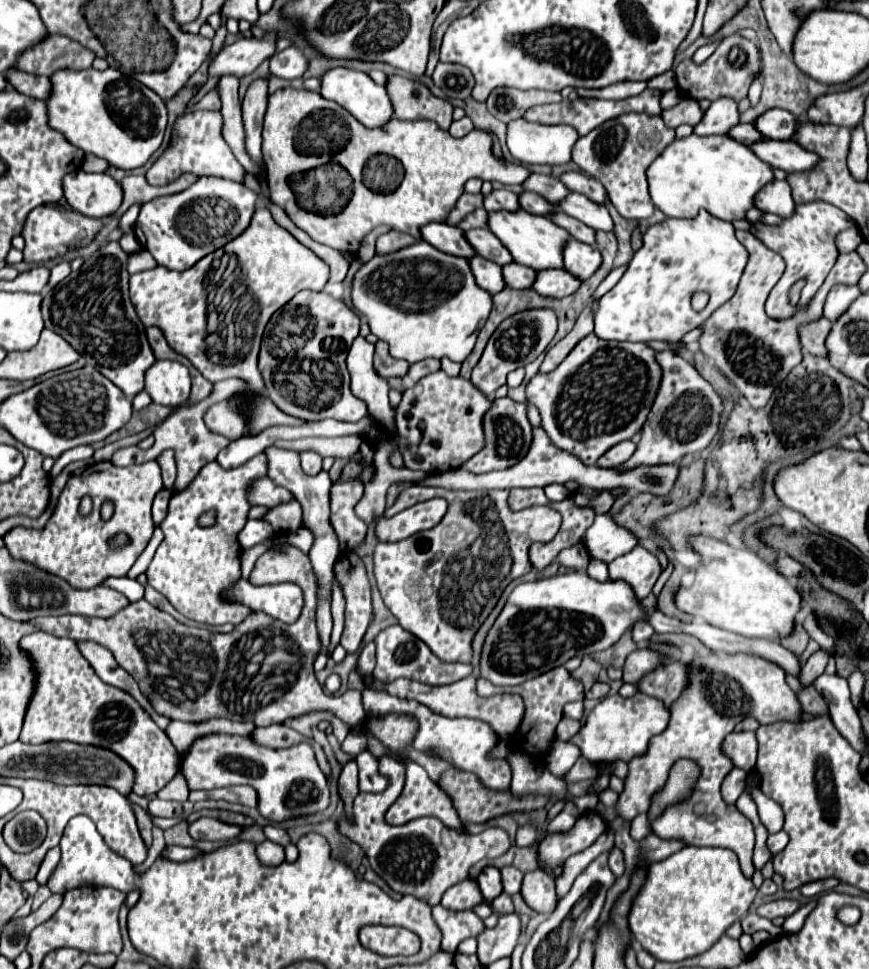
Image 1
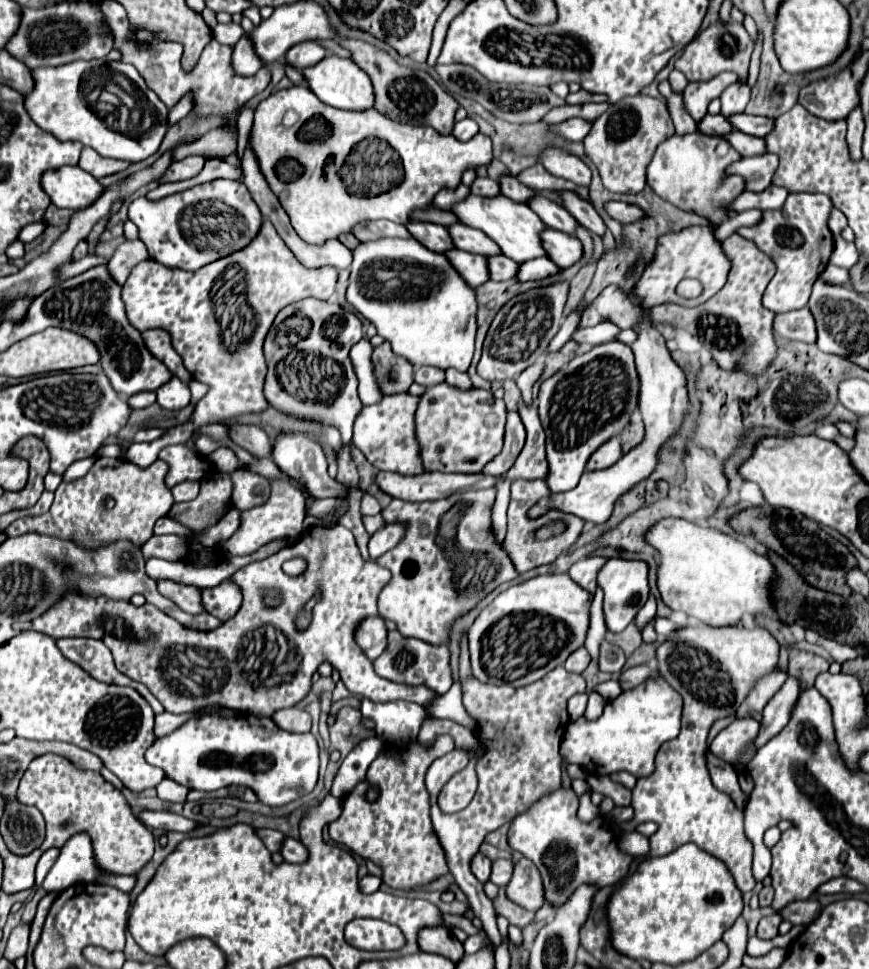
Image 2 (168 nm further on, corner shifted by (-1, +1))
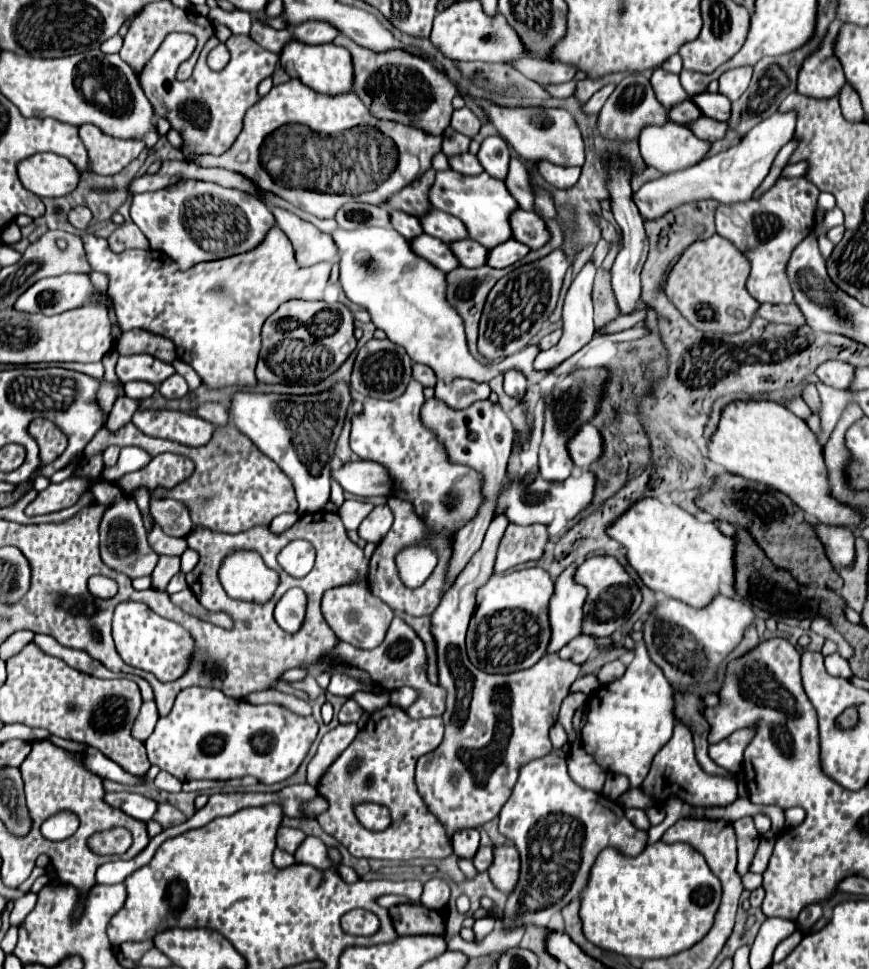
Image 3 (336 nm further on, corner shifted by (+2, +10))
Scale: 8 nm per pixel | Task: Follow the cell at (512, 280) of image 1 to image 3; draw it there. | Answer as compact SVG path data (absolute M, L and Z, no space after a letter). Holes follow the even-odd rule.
M456 241L450 247L454 249L458 261L462 261L462 267L484 267L488 263L488 249L478 245L478 241Z

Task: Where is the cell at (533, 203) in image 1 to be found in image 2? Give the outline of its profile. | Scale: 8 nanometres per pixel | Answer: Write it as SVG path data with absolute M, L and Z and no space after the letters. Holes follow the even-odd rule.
M505 174L499 178L499 186L501 186L501 194L511 198L511 200L517 200L517 202L527 202L535 192L531 188L527 188L525 184L521 184L515 176L511 174Z

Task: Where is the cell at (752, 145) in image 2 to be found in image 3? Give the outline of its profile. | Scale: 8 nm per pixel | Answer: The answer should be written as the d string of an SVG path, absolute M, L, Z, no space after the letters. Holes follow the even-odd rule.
M700 117L700 119L692 121L688 127L694 131L694 135L698 135L698 137L702 137L706 141L712 141L712 143L718 141L718 139L724 139L728 129L730 129L726 123L714 121L710 117Z

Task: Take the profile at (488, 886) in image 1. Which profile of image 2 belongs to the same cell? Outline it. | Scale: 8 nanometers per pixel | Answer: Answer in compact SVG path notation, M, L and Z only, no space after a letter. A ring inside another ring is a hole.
M477 852L477 854L473 856L471 870L473 870L473 874L477 876L479 882L487 882L487 880L489 880L489 874L491 874L491 860L489 860L487 856L483 856L481 852Z

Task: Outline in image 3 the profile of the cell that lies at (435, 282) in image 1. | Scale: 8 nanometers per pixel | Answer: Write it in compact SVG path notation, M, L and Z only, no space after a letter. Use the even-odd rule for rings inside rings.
M366 227L356 231L336 229L332 233L340 249L340 285L346 297L366 309L372 315L372 323L386 333L386 337L404 347L414 363L424 363L434 369L438 379L450 381L454 377L466 377L474 381L490 381L498 373L518 369L530 375L530 383L540 383L550 371L536 371L534 359L540 353L538 345L528 345L514 357L506 357L496 363L476 361L466 345L464 321L460 313L446 299L446 273L430 265L424 257L412 251L406 237L396 229Z

